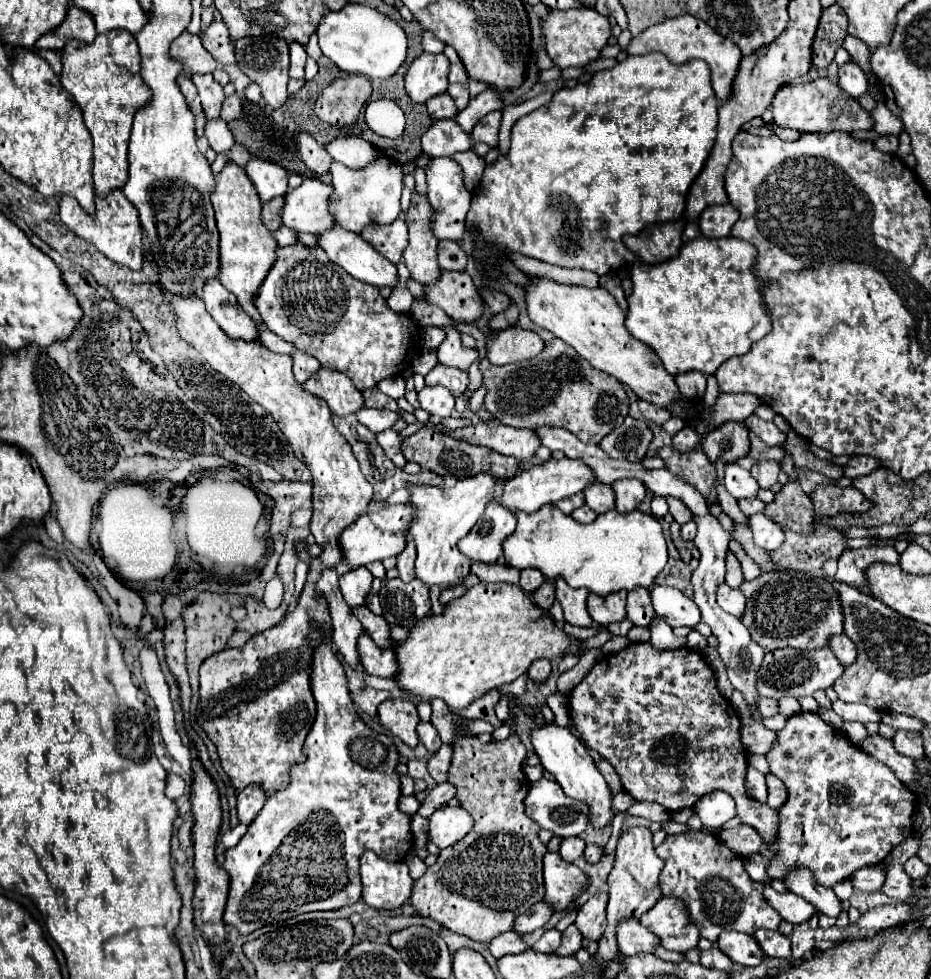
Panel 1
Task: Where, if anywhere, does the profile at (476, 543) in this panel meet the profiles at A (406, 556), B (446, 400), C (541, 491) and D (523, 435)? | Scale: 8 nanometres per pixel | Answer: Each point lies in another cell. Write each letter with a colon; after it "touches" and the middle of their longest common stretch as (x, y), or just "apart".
A: apart
B: apart
C: touches (505, 507)
D: apart

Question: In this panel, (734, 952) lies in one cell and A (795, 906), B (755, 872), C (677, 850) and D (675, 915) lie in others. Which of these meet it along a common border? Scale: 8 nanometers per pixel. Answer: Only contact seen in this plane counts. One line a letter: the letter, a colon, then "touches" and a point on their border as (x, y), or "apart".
A: apart
B: apart
C: touches (732, 930)
D: apart

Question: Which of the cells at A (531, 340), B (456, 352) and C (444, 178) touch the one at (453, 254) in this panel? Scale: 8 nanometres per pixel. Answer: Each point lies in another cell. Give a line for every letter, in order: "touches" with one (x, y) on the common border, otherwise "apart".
A: apart
B: apart
C: touches (449, 240)

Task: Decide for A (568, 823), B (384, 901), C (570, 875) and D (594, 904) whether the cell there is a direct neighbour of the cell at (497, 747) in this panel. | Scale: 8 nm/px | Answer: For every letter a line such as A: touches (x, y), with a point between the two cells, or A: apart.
A: touches (525, 811)
B: touches (411, 891)
C: touches (543, 876)
D: apart

